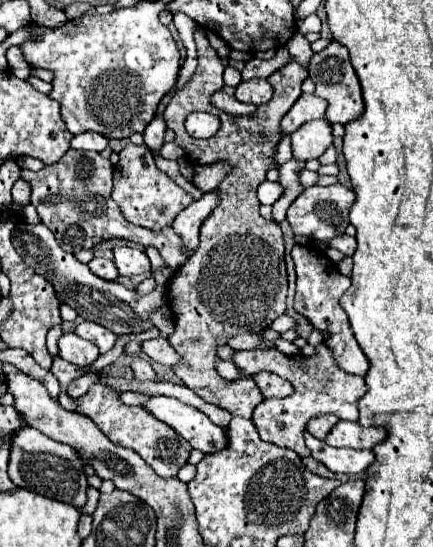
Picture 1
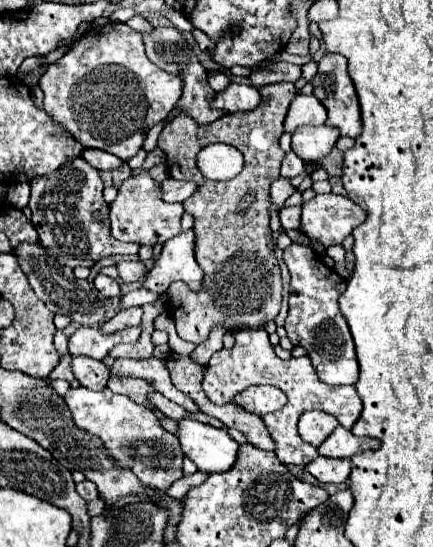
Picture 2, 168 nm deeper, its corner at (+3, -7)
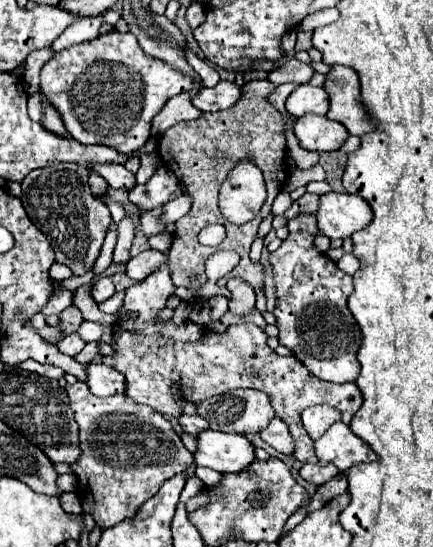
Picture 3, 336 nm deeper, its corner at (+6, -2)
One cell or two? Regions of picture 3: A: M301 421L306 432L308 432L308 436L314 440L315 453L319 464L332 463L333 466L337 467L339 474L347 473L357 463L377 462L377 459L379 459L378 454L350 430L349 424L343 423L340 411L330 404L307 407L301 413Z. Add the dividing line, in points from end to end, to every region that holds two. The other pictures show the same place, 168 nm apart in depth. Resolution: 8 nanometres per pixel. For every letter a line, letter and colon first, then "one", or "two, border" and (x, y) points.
A: two, border (340, 420), (334, 422), (314, 441)

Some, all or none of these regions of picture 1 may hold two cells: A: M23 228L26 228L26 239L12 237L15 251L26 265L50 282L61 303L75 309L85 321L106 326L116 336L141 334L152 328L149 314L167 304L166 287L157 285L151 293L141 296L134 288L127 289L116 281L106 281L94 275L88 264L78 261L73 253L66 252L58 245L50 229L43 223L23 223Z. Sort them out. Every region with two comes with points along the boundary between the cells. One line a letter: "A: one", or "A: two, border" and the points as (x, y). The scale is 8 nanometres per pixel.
A: one

